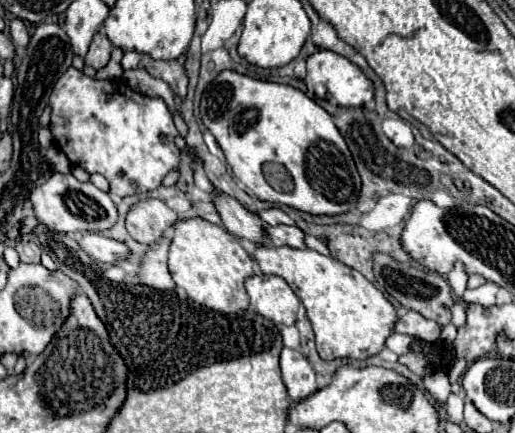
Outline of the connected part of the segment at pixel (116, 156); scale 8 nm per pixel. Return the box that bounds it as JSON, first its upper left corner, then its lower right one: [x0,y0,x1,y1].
[49,67,181,197]

